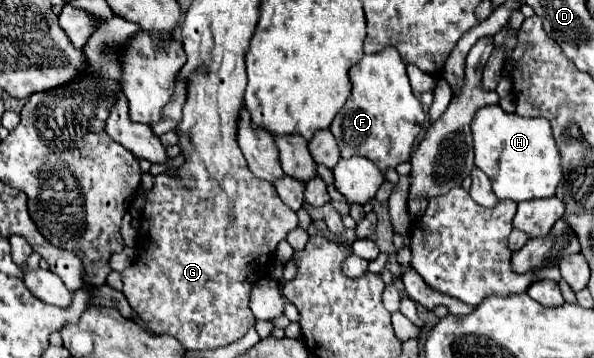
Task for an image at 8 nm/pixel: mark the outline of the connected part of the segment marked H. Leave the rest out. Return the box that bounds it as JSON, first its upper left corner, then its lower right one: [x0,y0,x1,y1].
[472,105,562,203]

